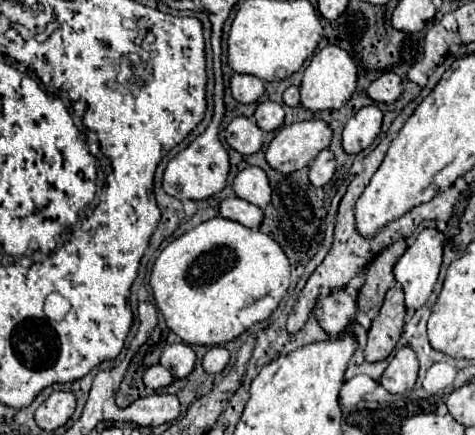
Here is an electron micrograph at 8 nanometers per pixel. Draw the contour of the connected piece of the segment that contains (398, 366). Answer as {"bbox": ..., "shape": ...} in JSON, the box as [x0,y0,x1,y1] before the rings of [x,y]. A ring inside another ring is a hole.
{"bbox":[379,347,419,393],"shape":[[[401,347],[391,359],[385,373],[381,375],[379,383],[389,393],[405,393],[413,389],[417,381],[417,371],[419,371],[419,361],[415,351],[411,347]]]}

